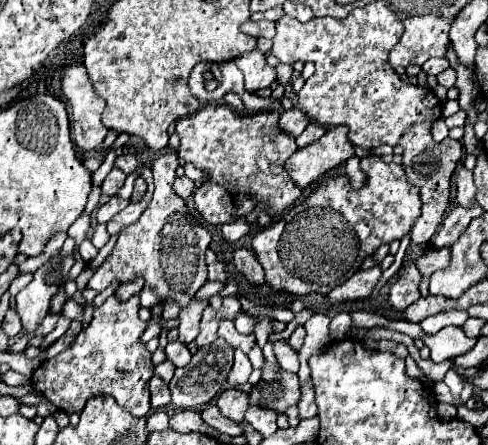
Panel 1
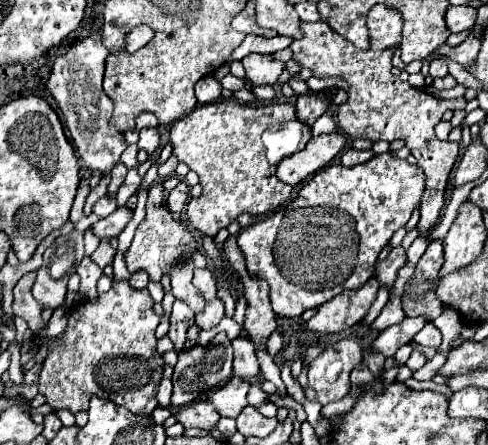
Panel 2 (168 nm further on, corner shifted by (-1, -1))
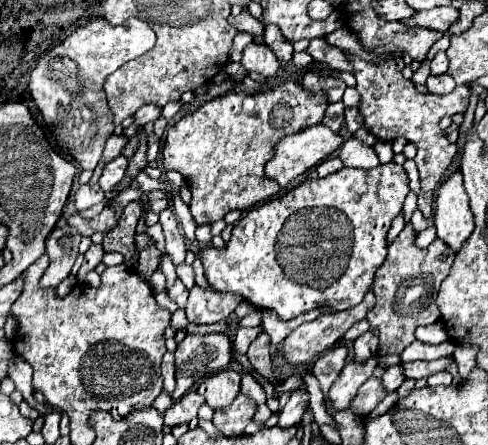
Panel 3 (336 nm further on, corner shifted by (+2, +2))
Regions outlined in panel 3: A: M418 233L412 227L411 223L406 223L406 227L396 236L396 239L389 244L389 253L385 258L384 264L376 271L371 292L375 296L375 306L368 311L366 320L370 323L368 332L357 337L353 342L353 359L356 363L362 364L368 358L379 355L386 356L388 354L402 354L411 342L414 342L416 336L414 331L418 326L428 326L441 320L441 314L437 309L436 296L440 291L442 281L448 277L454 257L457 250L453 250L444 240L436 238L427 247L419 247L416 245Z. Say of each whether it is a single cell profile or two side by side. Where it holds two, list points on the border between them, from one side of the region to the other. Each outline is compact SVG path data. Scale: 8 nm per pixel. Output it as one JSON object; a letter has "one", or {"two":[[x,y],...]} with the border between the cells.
{"A":{"two":[[369,330],[372,329],[376,332],[378,338],[376,351],[378,353]]}}

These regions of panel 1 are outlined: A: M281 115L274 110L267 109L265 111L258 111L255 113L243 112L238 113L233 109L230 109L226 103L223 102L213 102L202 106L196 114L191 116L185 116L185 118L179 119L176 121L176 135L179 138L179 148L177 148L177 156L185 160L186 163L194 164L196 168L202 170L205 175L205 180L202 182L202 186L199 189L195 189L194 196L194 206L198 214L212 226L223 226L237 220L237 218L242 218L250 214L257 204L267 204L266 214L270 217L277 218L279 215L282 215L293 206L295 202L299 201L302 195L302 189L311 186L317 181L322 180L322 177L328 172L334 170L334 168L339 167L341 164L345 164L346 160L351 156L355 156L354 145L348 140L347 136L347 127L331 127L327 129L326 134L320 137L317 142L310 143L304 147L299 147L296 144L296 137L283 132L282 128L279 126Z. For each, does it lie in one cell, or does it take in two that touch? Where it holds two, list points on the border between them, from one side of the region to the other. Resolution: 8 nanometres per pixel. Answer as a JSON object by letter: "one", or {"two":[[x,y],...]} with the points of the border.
{"A":{"two":[[299,147],[284,162],[284,168],[289,179],[301,189]]}}

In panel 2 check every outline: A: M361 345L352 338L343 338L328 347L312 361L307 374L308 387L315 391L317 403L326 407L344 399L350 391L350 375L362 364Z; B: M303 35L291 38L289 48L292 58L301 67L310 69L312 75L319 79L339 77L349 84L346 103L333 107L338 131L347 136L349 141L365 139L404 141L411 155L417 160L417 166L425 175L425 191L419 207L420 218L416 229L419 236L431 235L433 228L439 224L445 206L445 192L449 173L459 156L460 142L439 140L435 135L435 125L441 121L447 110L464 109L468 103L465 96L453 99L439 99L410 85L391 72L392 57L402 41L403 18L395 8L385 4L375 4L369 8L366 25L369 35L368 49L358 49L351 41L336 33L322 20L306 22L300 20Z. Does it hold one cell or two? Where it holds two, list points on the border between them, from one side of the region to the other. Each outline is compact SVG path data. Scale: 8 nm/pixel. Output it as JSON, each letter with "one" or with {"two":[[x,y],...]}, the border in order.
{"A":"one","B":"one"}

